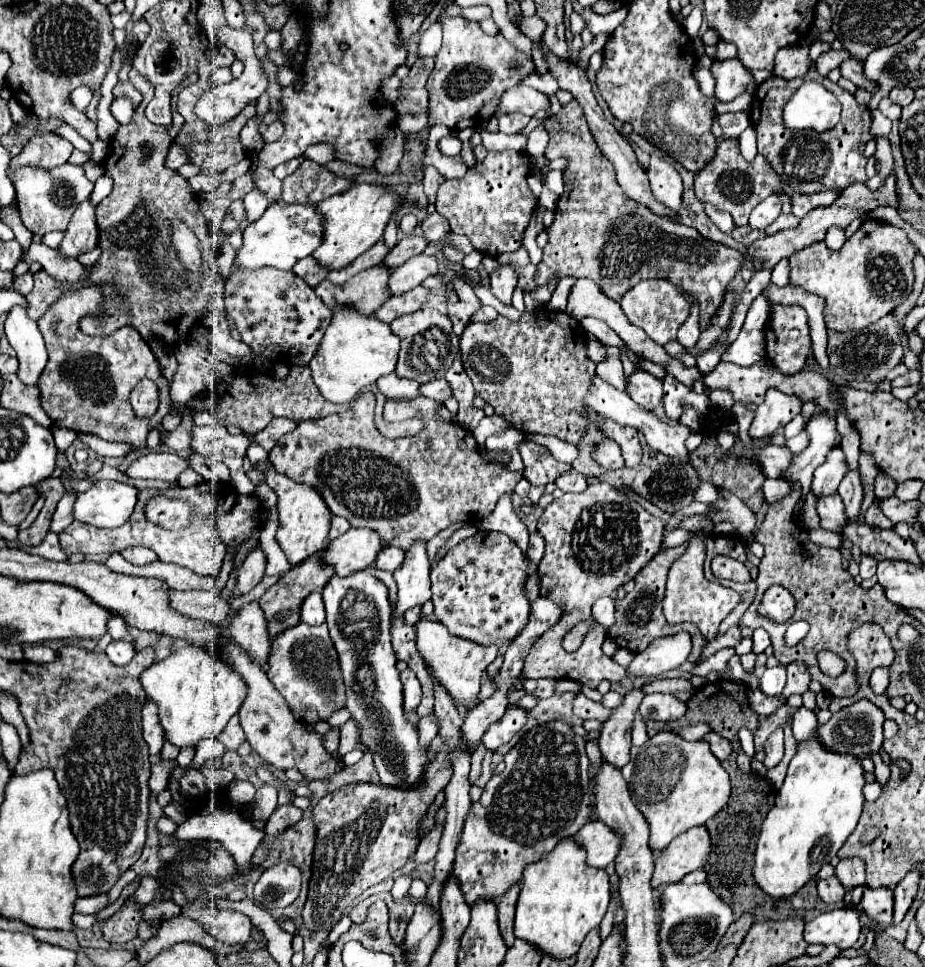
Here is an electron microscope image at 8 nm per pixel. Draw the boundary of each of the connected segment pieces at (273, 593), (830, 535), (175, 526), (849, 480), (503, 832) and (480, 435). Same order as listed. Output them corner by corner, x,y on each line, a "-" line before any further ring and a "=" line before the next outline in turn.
321,552
313,554
311,558
307,558
307,562
303,562
301,566
293,566
289,572
285,572
285,576
279,578
279,582
275,586
271,586
261,596
259,606
265,612
265,618
267,618
267,624
269,624
269,632
271,632
271,640
275,640
283,630
299,624
299,606
303,604
303,598
307,598
307,594
321,592
323,584
327,584
331,580
331,576
335,574
335,570
331,570
329,566
323,566
319,556
321,556
=
823,528
817,530
809,530
809,538
819,544
819,546
827,546
827,548
841,548
841,536
837,532
829,532
=
159,494
147,502
145,516
149,522
155,522
169,530
179,530
179,528
187,528
191,524
193,508
189,502
183,502
177,498
167,498
167,496
=
849,470
843,482
839,484
839,494
845,504
845,518
847,522
857,522
861,516
861,502
863,502
863,486
859,482
859,474
=
551,720
541,726
527,730
519,742
505,756
505,770
495,774
479,800
477,808
469,810
463,838
457,846
455,878
463,890
465,900
473,906
479,898
495,902
501,898
511,884
521,882
523,868
537,862
543,854
557,846
557,842
575,836
591,814
591,780
589,780
589,758
585,754
585,740
575,736
571,726
563,720
=
493,414
493,416
485,416
485,418
479,422
479,426
477,426
477,430
473,432
473,436
475,436
475,440
477,440
479,444
483,444
483,440
485,440
487,436
491,436
491,434
501,434
501,432
507,430
507,428
511,428
511,424
509,424
503,416

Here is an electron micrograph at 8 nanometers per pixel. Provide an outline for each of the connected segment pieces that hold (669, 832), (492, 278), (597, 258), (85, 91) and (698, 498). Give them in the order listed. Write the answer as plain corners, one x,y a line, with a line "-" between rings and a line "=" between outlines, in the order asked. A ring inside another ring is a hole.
659,732
643,746
631,748
631,760
621,768
633,804
651,828
649,846
661,852
673,838
693,826
703,826
729,800
729,774
711,754
707,742
687,742
673,732
=
499,264
491,274
489,274
489,288
491,292
503,302
503,304
511,304
511,294
517,286
519,274
513,266
509,264
=
577,100
563,106
553,118
547,118
543,128
549,134
545,158
567,158
567,168
563,170
565,192
557,202
555,220
547,228
549,240
543,248
543,260
537,266
537,282
547,282
555,272
589,278
601,286
603,294
619,302
637,282
667,278
699,300
701,330
705,330
729,282
741,268
743,254
703,238
695,228
683,226
679,220
657,216
627,198
617,184
615,168
599,154
=
79,86
77,90
71,92
71,102
73,102
81,112
89,106
91,98
93,98
93,90
91,90
89,86
-
79,100
81,100
81,102
79,102
=
699,482
695,488
695,502
713,502
719,496
719,492
715,490
715,486
711,486
711,482

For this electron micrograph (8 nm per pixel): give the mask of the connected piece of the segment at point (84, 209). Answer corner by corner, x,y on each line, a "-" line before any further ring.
85,200
73,214
73,220
65,232
65,238
59,244
63,258
79,258
85,252
91,252
97,246
97,220
95,208

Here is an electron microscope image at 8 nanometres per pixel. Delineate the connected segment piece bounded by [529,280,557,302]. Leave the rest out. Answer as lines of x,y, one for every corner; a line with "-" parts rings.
555,280
555,282
547,282
547,286
541,286
541,288
537,288
537,290
533,290
533,292
529,291
529,293
533,296
534,300
545,302
545,300
551,298
555,286
557,286
557,280

